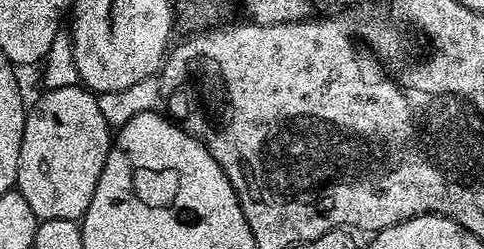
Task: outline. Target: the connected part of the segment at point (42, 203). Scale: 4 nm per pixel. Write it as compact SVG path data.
M81 86L64 89L43 90L42 96L29 104L24 121L24 137L20 141L20 161L18 162L18 181L16 190L28 201L32 213L39 221L59 219L60 221L81 220L88 205L92 205L92 193L96 193L96 181L104 169L104 161L110 152L112 128L100 113L98 95Z

